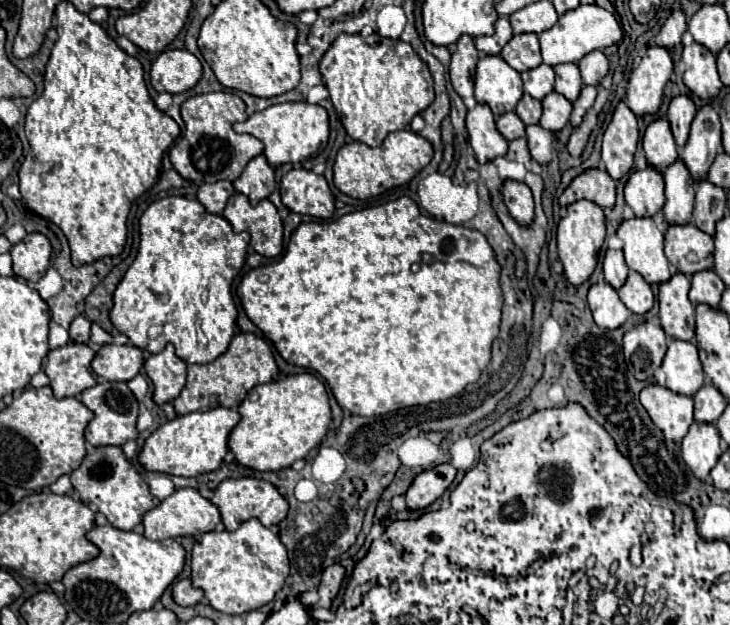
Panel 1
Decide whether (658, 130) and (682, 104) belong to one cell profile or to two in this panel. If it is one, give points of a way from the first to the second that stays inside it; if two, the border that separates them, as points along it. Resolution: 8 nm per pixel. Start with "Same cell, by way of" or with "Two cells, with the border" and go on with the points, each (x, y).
Two cells, with the border (666, 118), (671, 126), (671, 133), (679, 151)

